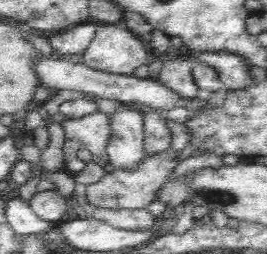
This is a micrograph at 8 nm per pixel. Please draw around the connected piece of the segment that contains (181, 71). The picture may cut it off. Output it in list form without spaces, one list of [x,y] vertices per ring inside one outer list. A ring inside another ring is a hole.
[[[185,53],[182,56],[164,56],[162,67],[157,80],[164,86],[170,87],[170,90],[176,90],[176,94],[184,98],[194,98],[198,96],[198,87],[194,83],[192,76],[193,61]]]

